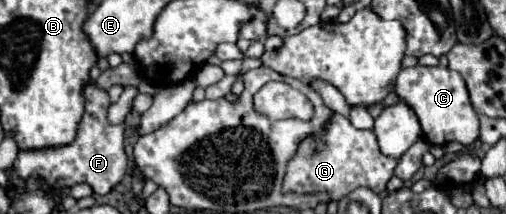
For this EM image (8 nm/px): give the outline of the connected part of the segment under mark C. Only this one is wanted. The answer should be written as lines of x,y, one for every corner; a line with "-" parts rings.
414,66
402,68
394,82
396,96
408,104
422,126
422,132
430,144
444,146
448,142
460,142
464,146
478,140
478,116
470,104
466,84
460,74
442,66

